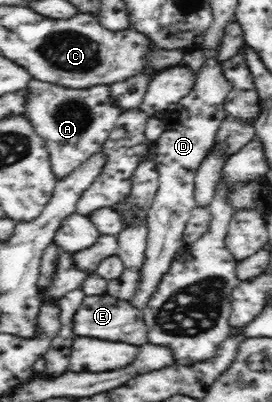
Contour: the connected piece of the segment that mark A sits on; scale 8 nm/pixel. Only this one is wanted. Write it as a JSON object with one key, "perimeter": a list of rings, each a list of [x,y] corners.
{"perimeter":[[[32,79],[25,90],[25,117],[46,143],[56,180],[68,176],[96,152],[101,152],[101,146],[108,140],[122,112],[112,101],[110,85],[107,84],[73,89]]]}

